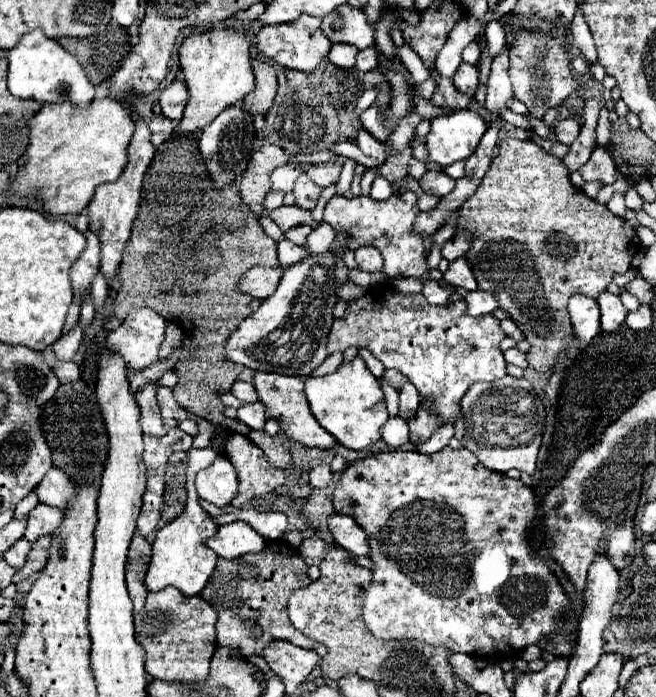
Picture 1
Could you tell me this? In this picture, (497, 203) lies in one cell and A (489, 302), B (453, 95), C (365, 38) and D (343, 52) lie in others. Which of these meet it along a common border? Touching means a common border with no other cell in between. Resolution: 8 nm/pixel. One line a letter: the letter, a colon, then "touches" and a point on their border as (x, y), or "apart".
A: touches (492, 293)
B: apart
C: apart
D: apart

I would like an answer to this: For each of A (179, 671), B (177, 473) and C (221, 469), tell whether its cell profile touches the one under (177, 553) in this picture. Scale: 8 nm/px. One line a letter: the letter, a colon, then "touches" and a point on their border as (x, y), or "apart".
A: touches (177, 590)
B: touches (177, 515)
C: touches (196, 493)

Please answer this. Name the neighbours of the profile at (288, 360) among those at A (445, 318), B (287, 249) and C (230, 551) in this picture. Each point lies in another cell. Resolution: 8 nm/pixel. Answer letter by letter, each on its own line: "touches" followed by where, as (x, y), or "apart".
A: touches (328, 336)
B: touches (298, 262)
C: apart

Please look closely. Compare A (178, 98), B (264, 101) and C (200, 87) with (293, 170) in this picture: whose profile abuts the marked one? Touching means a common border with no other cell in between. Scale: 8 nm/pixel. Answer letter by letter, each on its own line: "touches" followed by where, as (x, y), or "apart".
A: apart
B: apart
C: apart

